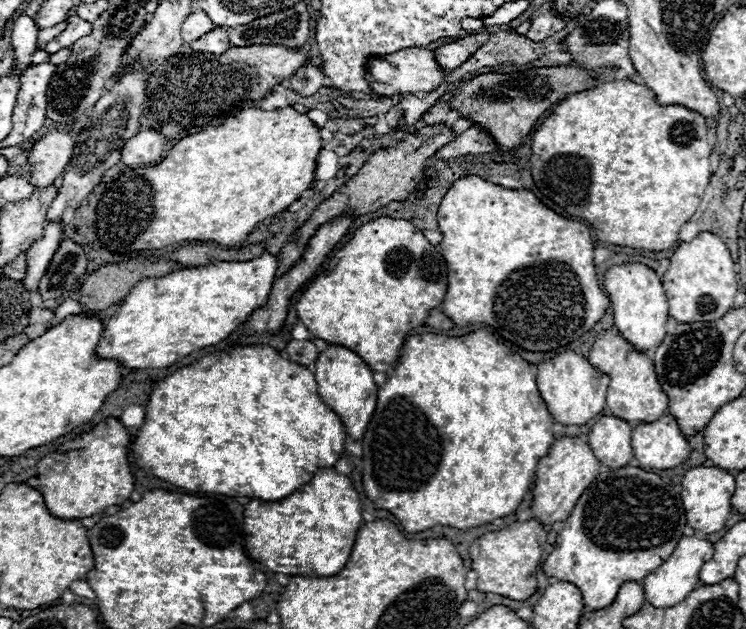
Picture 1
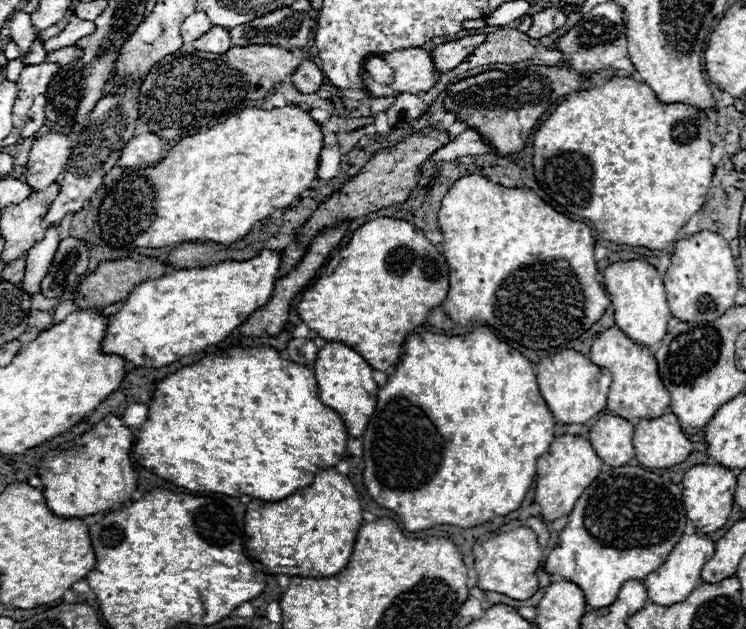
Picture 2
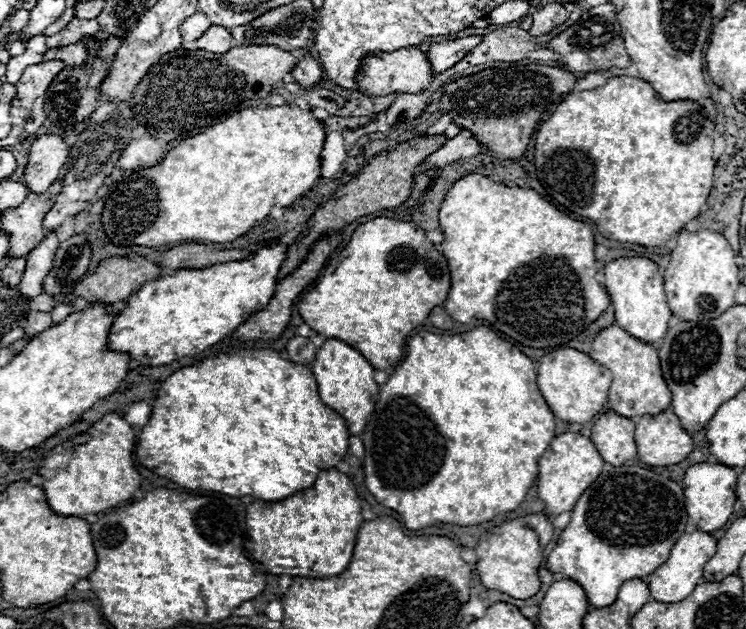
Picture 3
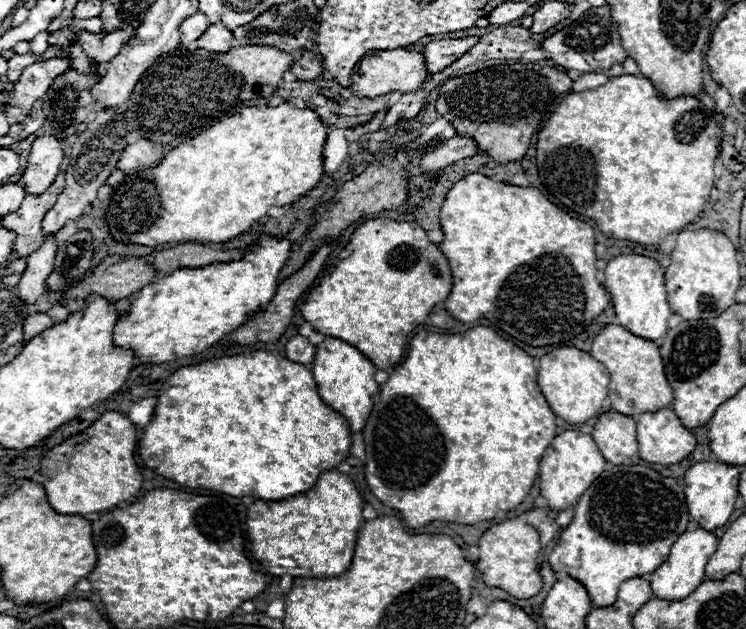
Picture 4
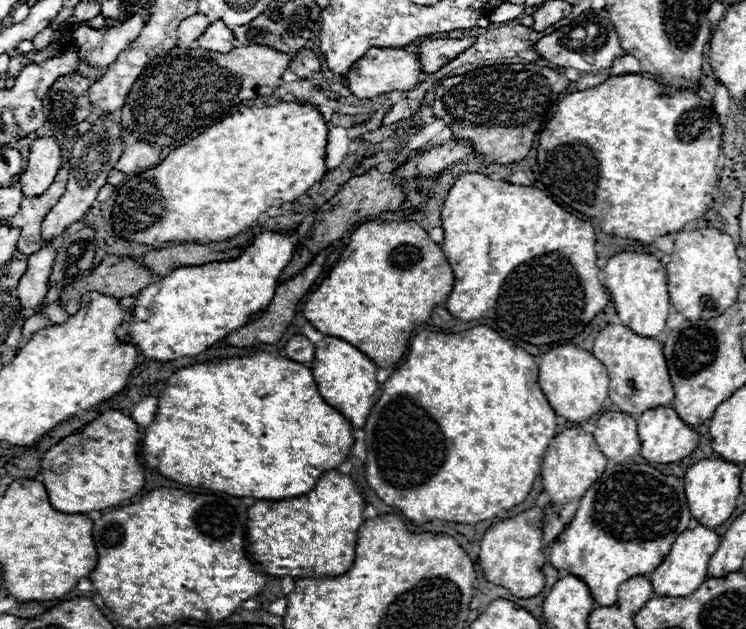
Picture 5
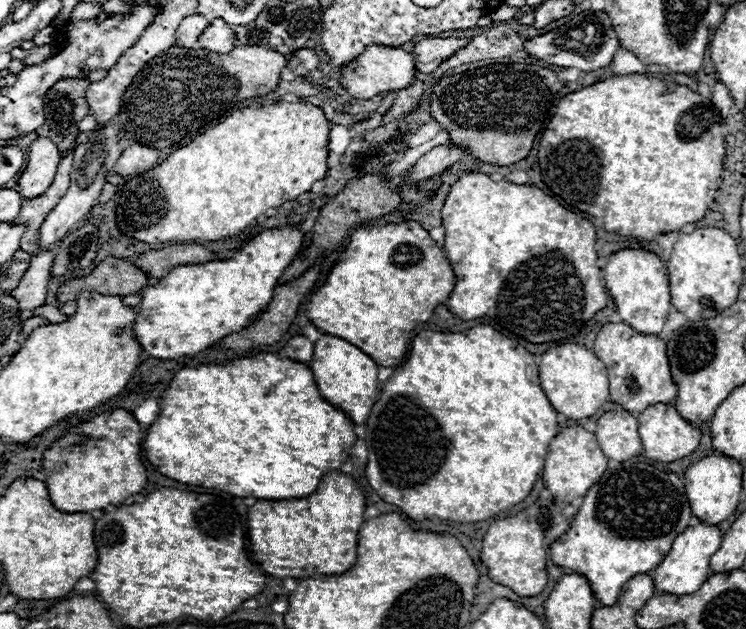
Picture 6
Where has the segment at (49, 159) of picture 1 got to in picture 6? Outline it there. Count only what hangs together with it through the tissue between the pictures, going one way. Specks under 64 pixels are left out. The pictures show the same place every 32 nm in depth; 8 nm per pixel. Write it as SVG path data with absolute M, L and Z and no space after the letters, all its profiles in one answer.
M44 136L36 138L30 146L28 166L20 174L18 192L24 198L34 198L46 192L46 188L54 182L60 160L62 160L60 150L50 138L44 138Z

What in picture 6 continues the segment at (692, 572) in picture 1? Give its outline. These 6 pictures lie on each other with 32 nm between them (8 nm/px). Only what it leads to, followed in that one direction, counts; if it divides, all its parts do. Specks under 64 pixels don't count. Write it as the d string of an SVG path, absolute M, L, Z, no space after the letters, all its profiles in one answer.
M698 524L694 528L686 528L686 532L678 534L672 544L672 550L664 556L664 560L658 564L658 568L654 568L650 572L656 592L676 594L676 596L696 592L710 576L710 558L720 548L720 540L722 540L722 534L718 532L718 528L708 526L708 524Z

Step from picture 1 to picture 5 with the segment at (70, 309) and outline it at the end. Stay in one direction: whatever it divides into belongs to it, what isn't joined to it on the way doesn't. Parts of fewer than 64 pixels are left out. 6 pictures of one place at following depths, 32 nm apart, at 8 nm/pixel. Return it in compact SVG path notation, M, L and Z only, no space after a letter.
M50 304L48 308L44 308L40 312L46 314L54 324L60 324L60 322L66 322L68 320L68 314L66 314L66 310L60 304Z

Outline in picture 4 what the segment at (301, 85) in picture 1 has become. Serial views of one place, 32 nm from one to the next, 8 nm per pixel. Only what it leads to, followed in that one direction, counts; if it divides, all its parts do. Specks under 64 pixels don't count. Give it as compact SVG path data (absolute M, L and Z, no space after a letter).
M302 50L302 54L300 54L300 58L294 62L294 66L292 66L292 74L296 76L296 80L300 80L300 82L312 82L312 80L316 80L320 74L322 74L322 64L320 64L320 60L310 52L310 50Z

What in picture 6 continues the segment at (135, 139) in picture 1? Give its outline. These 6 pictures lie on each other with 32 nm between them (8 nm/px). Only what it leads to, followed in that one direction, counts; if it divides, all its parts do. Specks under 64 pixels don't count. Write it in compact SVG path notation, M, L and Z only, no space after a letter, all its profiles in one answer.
M136 142L122 152L114 170L122 176L138 176L138 174L154 168L156 164L158 164L158 150Z

